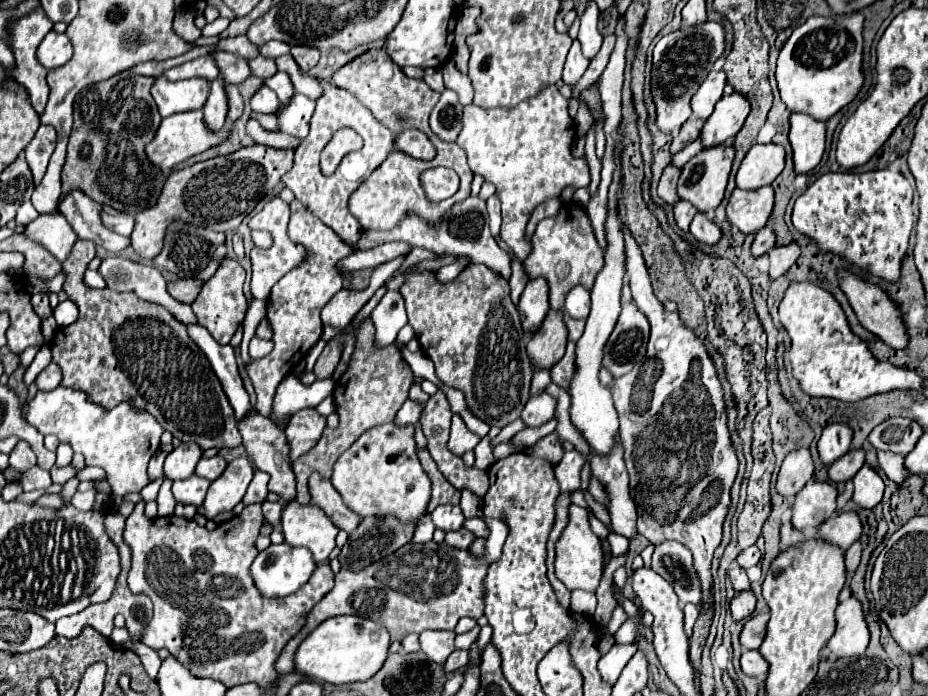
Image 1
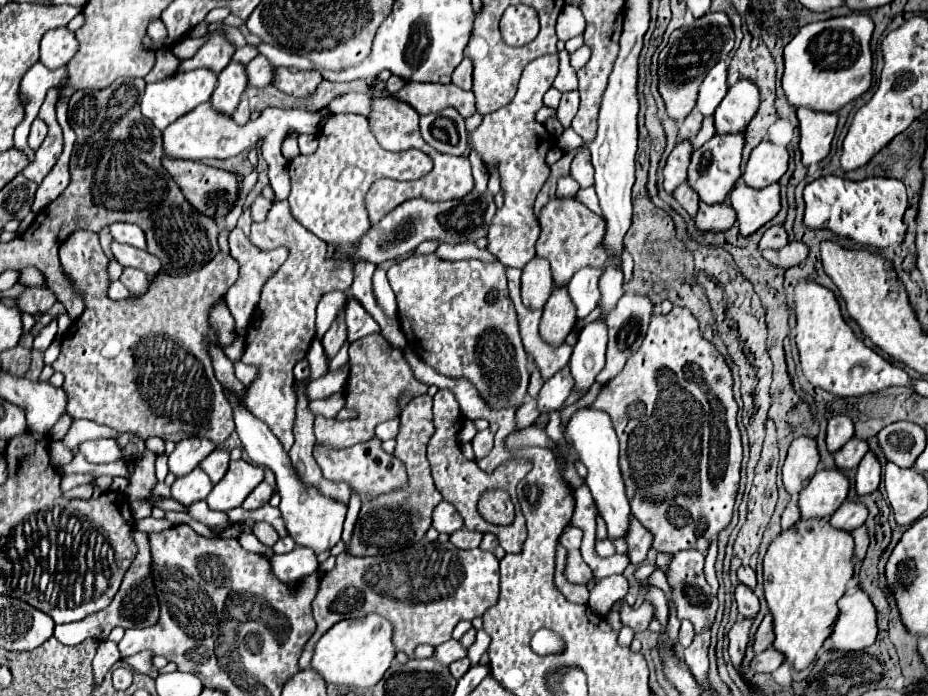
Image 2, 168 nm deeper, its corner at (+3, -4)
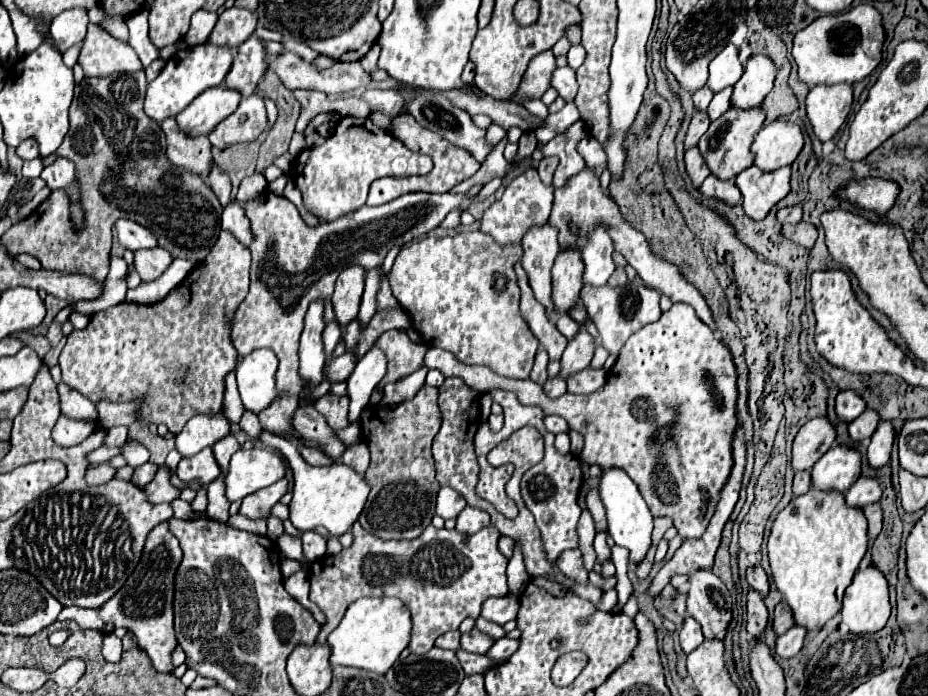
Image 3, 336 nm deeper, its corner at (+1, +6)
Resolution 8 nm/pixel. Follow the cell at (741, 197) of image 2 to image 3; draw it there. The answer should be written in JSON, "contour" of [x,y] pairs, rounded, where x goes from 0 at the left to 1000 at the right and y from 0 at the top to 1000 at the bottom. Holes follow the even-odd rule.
{"contour":[[[816,239],[801,244],[792,264],[801,279],[801,302],[811,316],[822,316],[829,302],[848,282],[850,276],[852,241],[844,239],[829,250],[820,247]]]}

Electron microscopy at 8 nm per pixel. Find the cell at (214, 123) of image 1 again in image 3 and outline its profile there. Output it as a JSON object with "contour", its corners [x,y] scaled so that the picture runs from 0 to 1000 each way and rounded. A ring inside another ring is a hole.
{"contour":[[[275,52],[264,57],[251,83],[251,95],[242,109],[242,124],[255,129],[260,138],[270,138],[277,126],[277,118],[288,101],[283,60]]]}

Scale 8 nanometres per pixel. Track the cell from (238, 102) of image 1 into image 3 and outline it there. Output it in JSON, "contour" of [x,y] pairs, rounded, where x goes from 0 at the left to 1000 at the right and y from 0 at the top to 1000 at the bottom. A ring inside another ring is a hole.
{"contour":[[[270,135],[266,141],[260,141],[258,155],[227,190],[225,201],[234,213],[245,213],[255,204],[277,201],[277,195],[288,184],[290,172],[286,164],[283,141]]]}

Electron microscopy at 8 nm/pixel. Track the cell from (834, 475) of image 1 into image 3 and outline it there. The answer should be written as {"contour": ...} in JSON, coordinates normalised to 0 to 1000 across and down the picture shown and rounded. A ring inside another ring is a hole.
{"contour":[[[932,589],[921,606],[915,609],[915,626],[919,635],[928,635],[928,632],[934,632],[943,615],[947,609],[947,598],[941,592],[941,589]]]}

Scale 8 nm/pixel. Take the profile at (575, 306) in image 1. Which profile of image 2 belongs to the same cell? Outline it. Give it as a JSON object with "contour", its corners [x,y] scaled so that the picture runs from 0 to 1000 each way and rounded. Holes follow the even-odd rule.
{"contour":[[[637,382],[626,385],[624,391],[620,391],[615,405],[611,408],[613,425],[617,437],[622,440],[622,457],[635,454],[645,437],[645,428],[648,428],[645,399],[650,391],[652,391],[650,382],[648,385],[637,385]]]}

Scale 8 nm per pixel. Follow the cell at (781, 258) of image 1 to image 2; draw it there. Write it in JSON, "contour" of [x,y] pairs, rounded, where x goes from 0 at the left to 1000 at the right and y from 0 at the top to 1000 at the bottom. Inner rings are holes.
{"contour":[[[859,345],[850,348],[842,359],[824,359],[822,362],[822,368],[829,376],[833,376],[835,382],[842,382],[842,385],[852,385],[852,382],[865,376],[870,371],[870,365],[872,365],[872,353],[867,353],[865,348],[859,348]]]}

